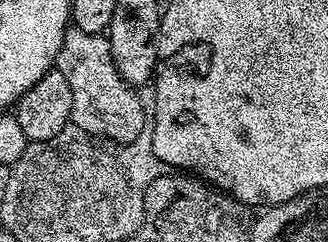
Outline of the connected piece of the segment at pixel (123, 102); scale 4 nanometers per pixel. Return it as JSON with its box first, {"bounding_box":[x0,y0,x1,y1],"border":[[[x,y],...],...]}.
{"bounding_box":[54,26,146,143],"border":[[[69,26],[54,67],[66,77],[66,81],[70,81],[70,97],[74,97],[71,126],[102,139],[113,139],[116,143],[133,143],[145,134],[146,108],[137,88],[118,73],[107,34],[82,33],[82,29]]]}

